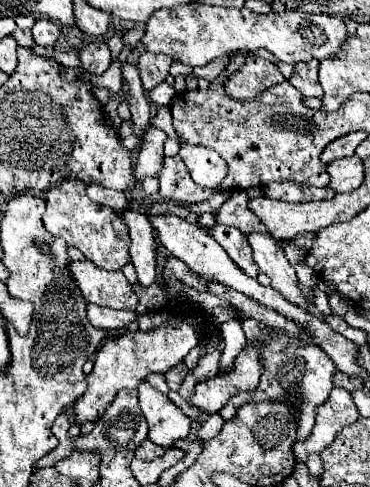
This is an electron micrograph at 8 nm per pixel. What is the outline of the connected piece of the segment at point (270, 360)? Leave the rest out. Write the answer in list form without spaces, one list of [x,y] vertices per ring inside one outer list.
[[[268,327],[268,337],[262,341],[262,345],[256,345],[256,353],[260,355],[262,363],[262,377],[260,385],[252,393],[236,393],[236,397],[230,397],[228,405],[222,409],[222,417],[228,421],[234,417],[236,409],[244,405],[246,401],[268,401],[268,399],[292,399],[296,397],[298,405],[298,441],[306,439],[314,427],[314,413],[320,403],[324,403],[332,391],[332,377],[336,373],[336,367],[332,359],[314,343],[304,341],[302,337],[292,337],[288,333],[280,333]]]

